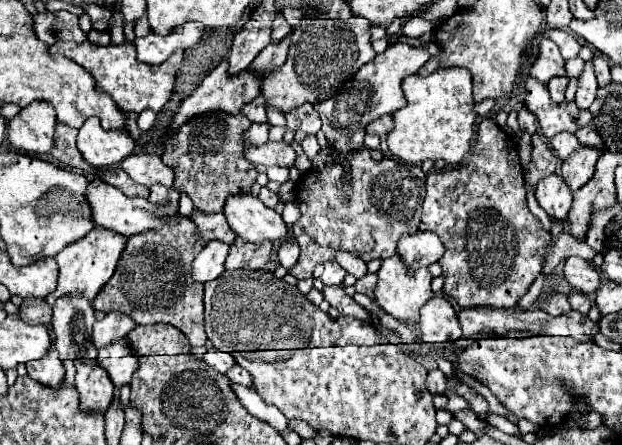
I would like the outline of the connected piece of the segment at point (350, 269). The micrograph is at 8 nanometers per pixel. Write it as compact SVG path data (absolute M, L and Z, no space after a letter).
M338 252L338 254L336 254L336 260L338 260L338 264L340 264L348 274L352 274L352 276L356 276L356 278L362 278L362 276L366 274L366 264L364 264L360 258L356 258L354 254L350 254L350 252Z

